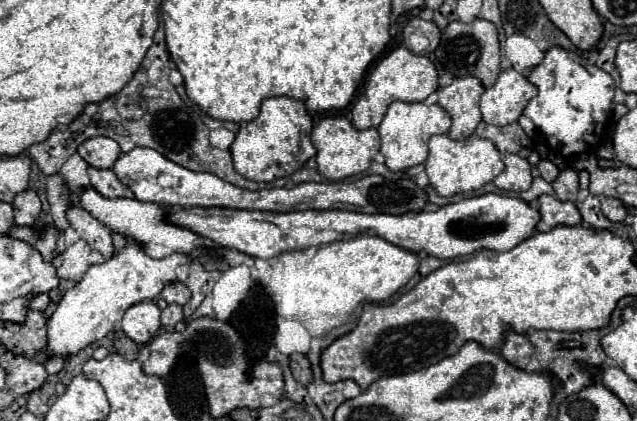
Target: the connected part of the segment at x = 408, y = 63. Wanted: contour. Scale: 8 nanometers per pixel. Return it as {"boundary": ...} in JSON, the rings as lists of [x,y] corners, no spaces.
{"boundary":[[[399,46],[389,56],[385,56],[369,74],[365,84],[365,94],[355,102],[351,110],[351,122],[355,128],[377,128],[389,108],[391,102],[403,100],[403,102],[423,102],[429,94],[437,92],[439,88],[439,76],[433,66],[433,62],[427,56],[417,56],[409,52],[407,48]]]}

